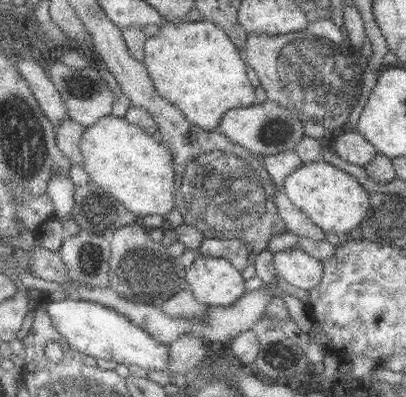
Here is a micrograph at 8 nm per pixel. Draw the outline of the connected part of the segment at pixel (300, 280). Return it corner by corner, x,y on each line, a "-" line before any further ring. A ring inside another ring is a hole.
299,246
275,253
274,264
278,275
290,284
308,291
320,286
325,277
323,261

